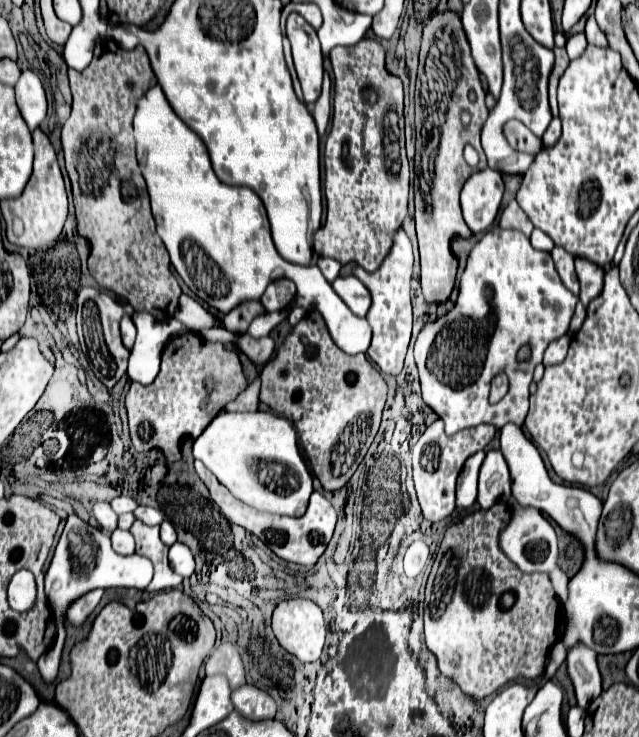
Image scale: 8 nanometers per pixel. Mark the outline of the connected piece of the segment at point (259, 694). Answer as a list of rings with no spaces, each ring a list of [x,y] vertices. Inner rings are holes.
[[[244,684],[232,692],[234,710],[248,720],[270,720],[276,714],[276,704],[272,696],[252,684]]]

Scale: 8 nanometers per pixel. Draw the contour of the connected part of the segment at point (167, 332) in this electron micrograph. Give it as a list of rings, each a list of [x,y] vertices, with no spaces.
[[[134,312],[132,322],[138,330],[138,338],[130,350],[128,376],[134,382],[150,384],[158,374],[160,356],[168,342],[180,334],[186,334],[188,328],[176,318],[166,322],[156,320],[150,312]]]

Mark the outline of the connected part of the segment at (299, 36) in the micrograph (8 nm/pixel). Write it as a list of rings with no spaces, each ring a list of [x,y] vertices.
[[[296,12],[288,16],[286,34],[292,44],[294,66],[302,84],[304,102],[316,102],[322,88],[322,50],[316,30]]]

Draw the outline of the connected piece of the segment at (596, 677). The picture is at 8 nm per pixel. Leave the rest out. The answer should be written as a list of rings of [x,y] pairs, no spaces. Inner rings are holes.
[[[578,642],[568,650],[566,666],[568,666],[568,676],[574,684],[578,706],[586,710],[586,706],[594,698],[598,698],[602,692],[602,680],[600,680],[600,670],[598,670],[598,662],[596,662],[596,652],[592,648],[588,648],[586,644]]]

